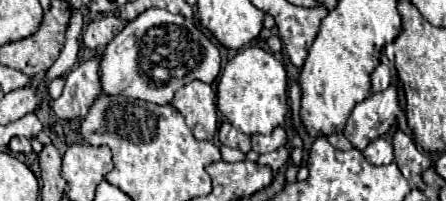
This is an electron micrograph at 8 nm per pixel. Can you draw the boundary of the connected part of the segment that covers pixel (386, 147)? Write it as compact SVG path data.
M375 139L373 143L369 143L363 155L373 165L387 165L393 161L393 145L385 139Z

